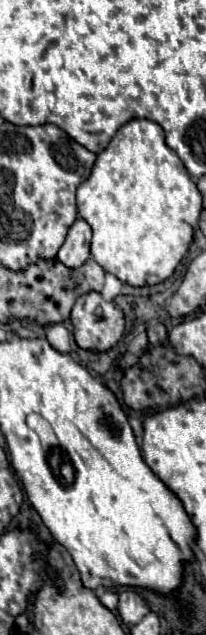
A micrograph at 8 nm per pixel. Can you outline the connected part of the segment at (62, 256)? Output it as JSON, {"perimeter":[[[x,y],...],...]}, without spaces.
{"perimeter":[[[77,218],[67,232],[65,244],[59,248],[57,258],[67,268],[79,268],[91,256],[89,244],[91,244],[91,226],[83,218]]]}

